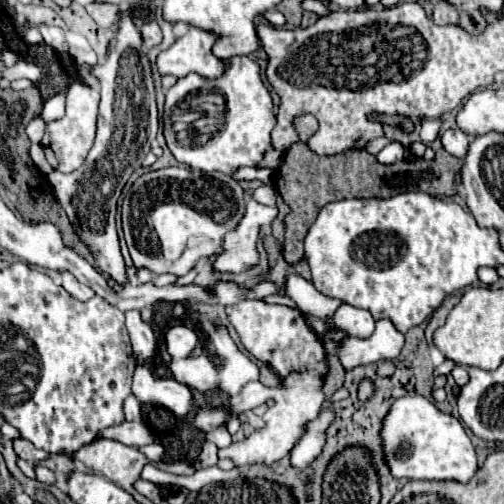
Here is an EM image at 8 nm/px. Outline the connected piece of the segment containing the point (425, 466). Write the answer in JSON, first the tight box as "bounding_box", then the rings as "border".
{"bounding_box":[381,396,477,484],"border":[[[403,396],[393,402],[391,410],[381,422],[381,442],[385,462],[393,478],[435,480],[435,482],[455,480],[465,484],[473,478],[477,470],[475,448],[463,424],[451,414],[441,412],[425,396]]]}

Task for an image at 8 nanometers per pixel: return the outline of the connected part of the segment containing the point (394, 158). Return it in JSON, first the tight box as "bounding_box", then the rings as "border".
{"bounding_box":[377,142,407,164],"border":[[[391,142],[391,144],[387,144],[387,146],[377,154],[377,162],[381,162],[381,164],[395,164],[395,162],[399,162],[399,160],[405,160],[405,154],[407,154],[407,150],[403,148],[403,144]]]}

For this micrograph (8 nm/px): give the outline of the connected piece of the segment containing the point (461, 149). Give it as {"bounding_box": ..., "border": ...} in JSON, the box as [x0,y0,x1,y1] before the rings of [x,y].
{"bounding_box":[441,130,469,158],"border":[[[447,130],[443,136],[441,136],[441,142],[443,142],[443,148],[453,154],[455,158],[465,158],[467,156],[467,148],[469,148],[469,136],[463,134],[461,130]]]}

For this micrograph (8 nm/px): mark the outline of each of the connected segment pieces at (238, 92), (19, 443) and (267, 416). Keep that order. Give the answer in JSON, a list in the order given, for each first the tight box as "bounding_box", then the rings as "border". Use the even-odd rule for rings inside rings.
[{"bounding_box":[163,56,275,174],"border":[[[237,56],[223,60],[225,72],[219,78],[203,78],[199,74],[189,74],[185,78],[179,78],[173,88],[165,94],[165,114],[163,114],[163,134],[167,140],[167,146],[171,154],[177,158],[177,162],[187,164],[191,168],[199,168],[203,172],[213,172],[219,170],[223,174],[233,174],[235,170],[243,166],[259,166],[265,152],[271,148],[271,130],[275,128],[275,114],[273,114],[273,100],[267,90],[267,86],[261,80],[261,68],[257,60],[249,56]],[[199,90],[211,90],[219,92],[225,96],[227,102],[227,116],[225,116],[225,126],[221,132],[217,132],[205,146],[191,146],[185,148],[177,144],[175,132],[171,130],[169,114],[171,108],[181,102],[187,94],[197,94]]]},{"bounding_box":[12,438,50,464],"border":[[[24,438],[14,439],[12,442],[17,456],[29,462],[29,464],[39,463],[50,457],[49,453],[36,448],[29,440]]]},{"bounding_box":[219,300,327,466],"border":[[[241,300],[239,304],[231,306],[229,320],[239,332],[243,346],[255,358],[269,362],[269,366],[281,376],[281,386],[271,390],[275,406],[263,414],[265,426],[253,430],[241,442],[233,442],[231,446],[219,450],[219,458],[231,458],[237,466],[251,466],[251,464],[273,466],[275,462],[279,462],[289,454],[289,446],[293,446],[297,434],[301,434],[301,426],[305,426],[309,418],[315,418],[323,406],[325,400],[323,382],[327,376],[325,350],[321,350],[323,340],[307,326],[299,310],[275,304],[271,306],[265,304],[263,300]]]}]

